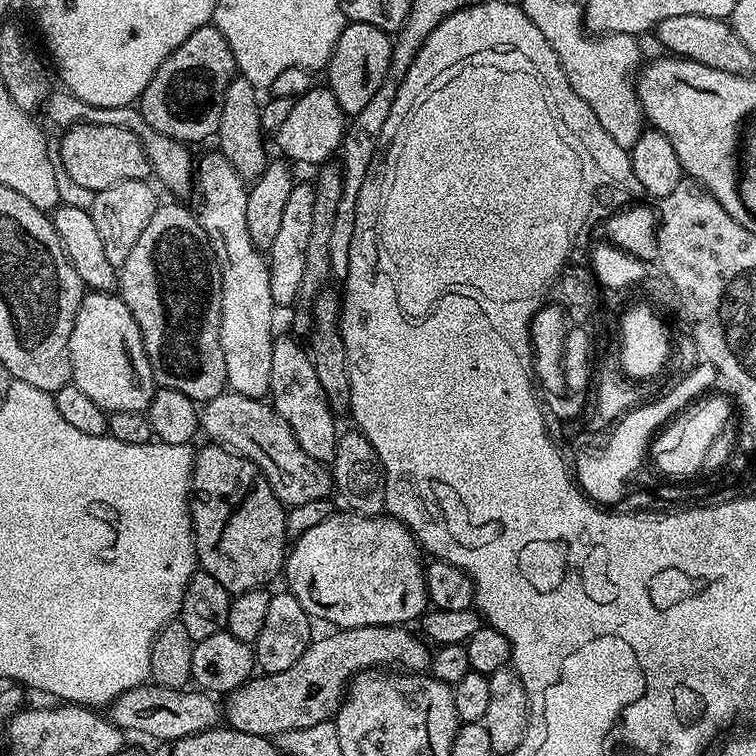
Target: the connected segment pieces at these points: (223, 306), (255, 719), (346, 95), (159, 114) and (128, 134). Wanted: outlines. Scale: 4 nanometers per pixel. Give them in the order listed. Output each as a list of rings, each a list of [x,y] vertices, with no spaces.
[[[219,150],[199,158],[194,188],[200,191],[198,219],[220,267],[220,341],[222,358],[226,358],[227,387],[258,400],[269,395],[274,305],[265,253],[250,242],[250,230],[246,230],[248,188]]]
[[[379,624],[378,626],[358,626],[357,628],[337,628],[329,631],[329,636],[313,639],[308,645],[306,654],[290,666],[290,670],[282,670],[278,674],[253,675],[241,688],[235,688],[227,693],[222,704],[222,716],[227,727],[236,732],[245,732],[255,736],[269,738],[279,737],[282,732],[292,728],[305,728],[327,724],[335,717],[346,695],[346,685],[352,677],[365,670],[376,670],[381,666],[395,666],[405,672],[427,673],[432,666],[433,649],[429,641],[421,638],[411,627],[402,624]]]
[[[345,23],[336,37],[336,49],[328,59],[326,69],[327,87],[331,88],[334,98],[338,98],[338,106],[349,117],[358,114],[370,98],[374,98],[374,90],[382,86],[388,76],[388,63],[392,57],[393,37],[387,32],[378,30],[369,24]]]
[[[215,26],[199,28],[190,34],[190,38],[186,38],[186,42],[182,42],[182,46],[174,50],[174,54],[170,54],[170,58],[166,58],[166,62],[162,62],[162,66],[158,66],[154,78],[150,78],[150,86],[146,86],[140,96],[139,112],[158,134],[168,135],[181,144],[194,146],[199,140],[208,140],[211,136],[213,139],[220,131],[226,86],[230,86],[236,75],[236,59],[223,34]]]
[[[73,124],[71,128],[63,129],[58,153],[61,156],[62,166],[66,168],[67,174],[74,178],[81,186],[86,186],[94,193],[106,190],[116,183],[126,182],[127,179],[145,180],[150,176],[147,154],[144,153],[139,137],[135,136],[129,128],[123,124]]]

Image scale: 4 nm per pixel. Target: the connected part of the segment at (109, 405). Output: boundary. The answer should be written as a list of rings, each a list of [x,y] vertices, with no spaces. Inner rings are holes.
[[[85,291],[78,314],[74,318],[74,330],[70,330],[70,366],[72,367],[71,383],[78,386],[78,390],[98,402],[105,412],[131,412],[147,413],[152,395],[158,387],[150,358],[146,354],[146,346],[142,342],[142,334],[138,330],[138,322],[134,322],[134,314],[126,306],[126,302],[119,294],[110,292]]]

